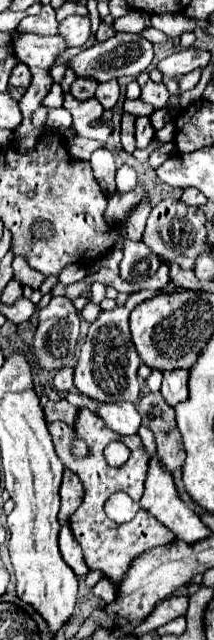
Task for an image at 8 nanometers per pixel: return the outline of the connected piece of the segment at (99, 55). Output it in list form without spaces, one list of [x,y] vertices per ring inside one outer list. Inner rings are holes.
[[[118,32],[112,38],[108,38],[106,42],[96,42],[92,48],[84,48],[78,56],[74,56],[70,60],[70,66],[76,70],[78,76],[94,78],[98,82],[108,82],[108,80],[120,78],[120,76],[136,78],[138,74],[142,74],[150,66],[152,58],[154,58],[152,42],[148,42],[140,34],[124,34],[124,32]]]

